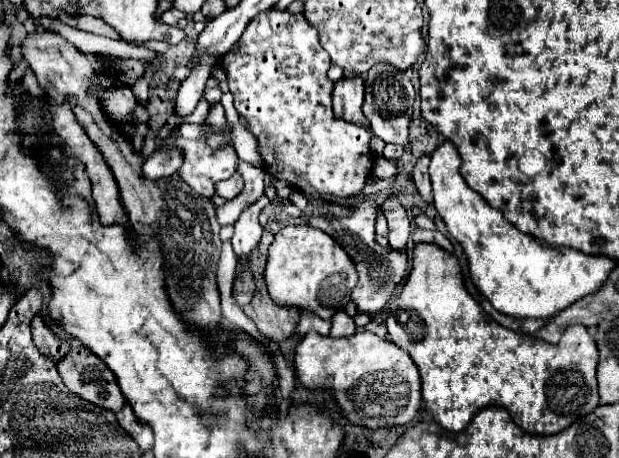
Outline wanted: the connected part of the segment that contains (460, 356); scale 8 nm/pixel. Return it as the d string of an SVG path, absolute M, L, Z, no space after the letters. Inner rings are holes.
M415 244L409 280L403 292L389 304L387 330L389 340L407 350L419 368L425 410L441 428L449 432L461 432L467 428L479 410L487 406L499 406L509 410L511 418L525 432L551 436L563 432L567 426L591 414L599 406L595 382L599 350L587 330L581 324L569 326L559 344L547 344L543 340L515 334L503 326L497 326L497 322L487 318L483 308L465 290L457 258L437 244Z

